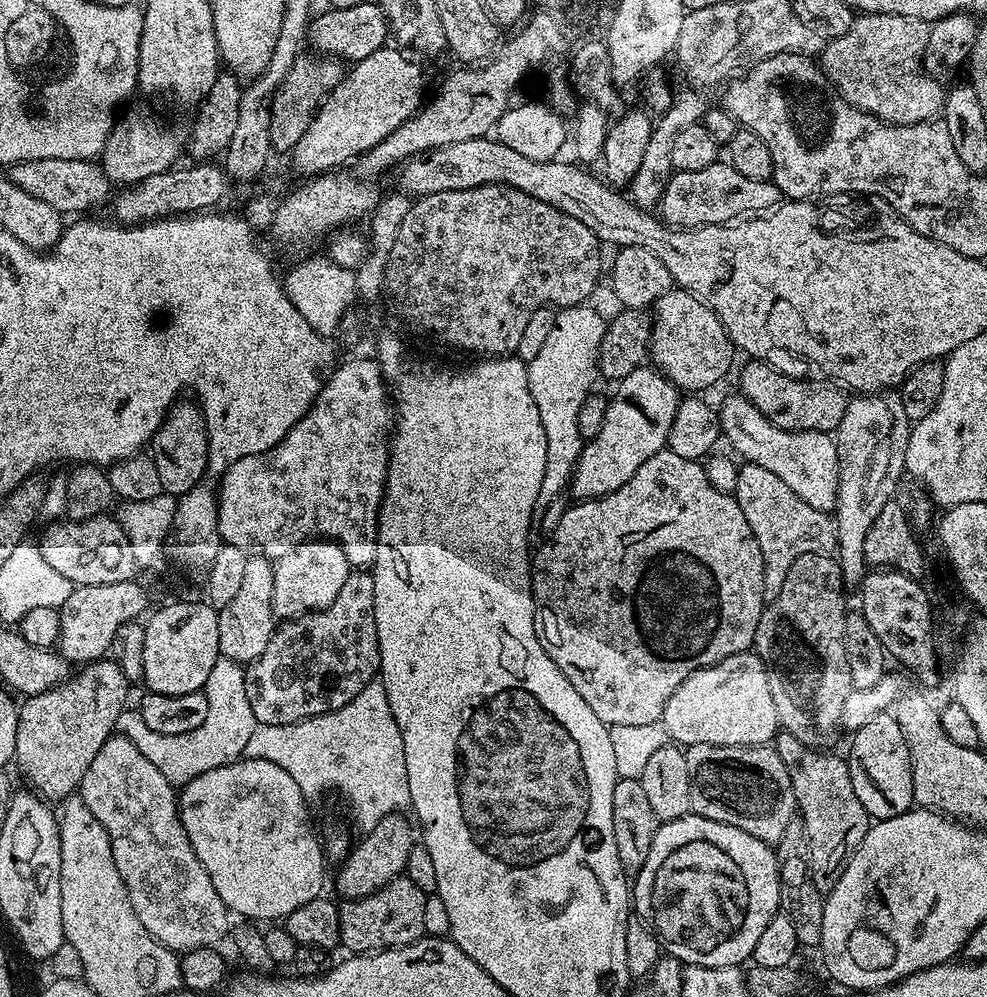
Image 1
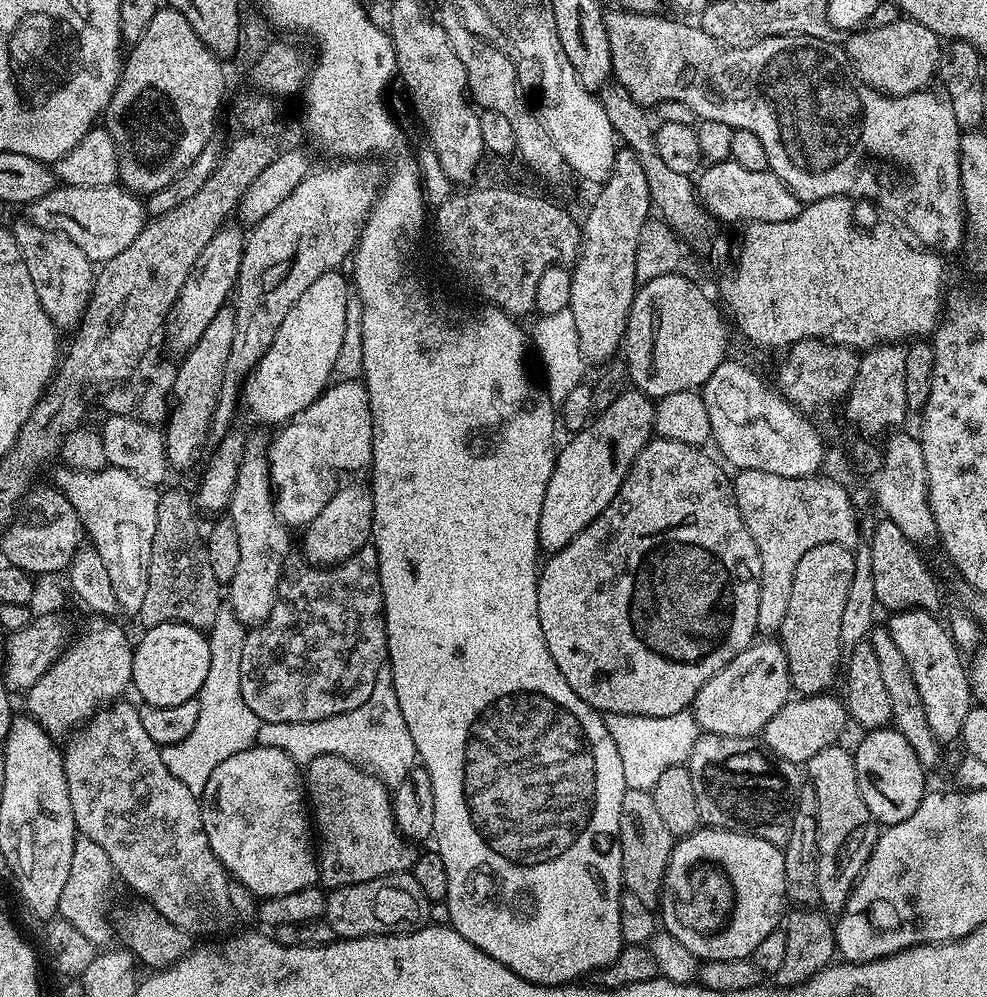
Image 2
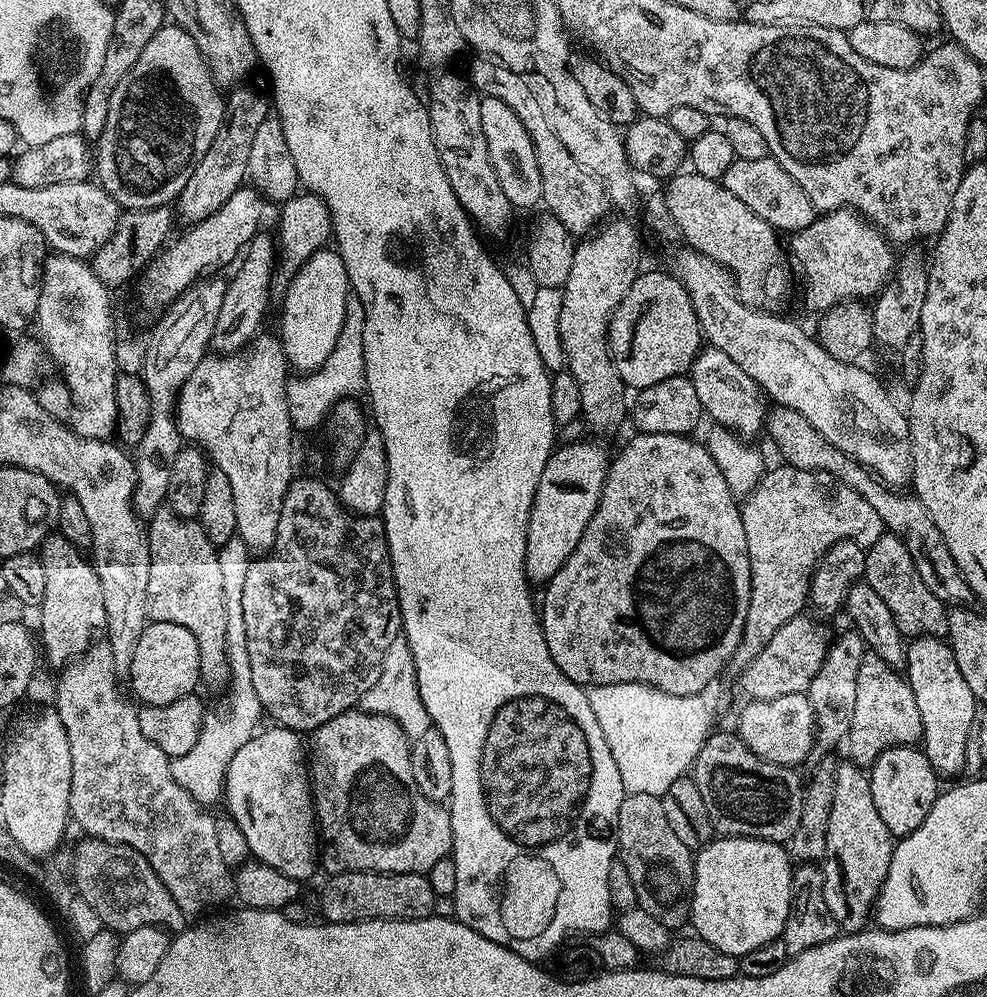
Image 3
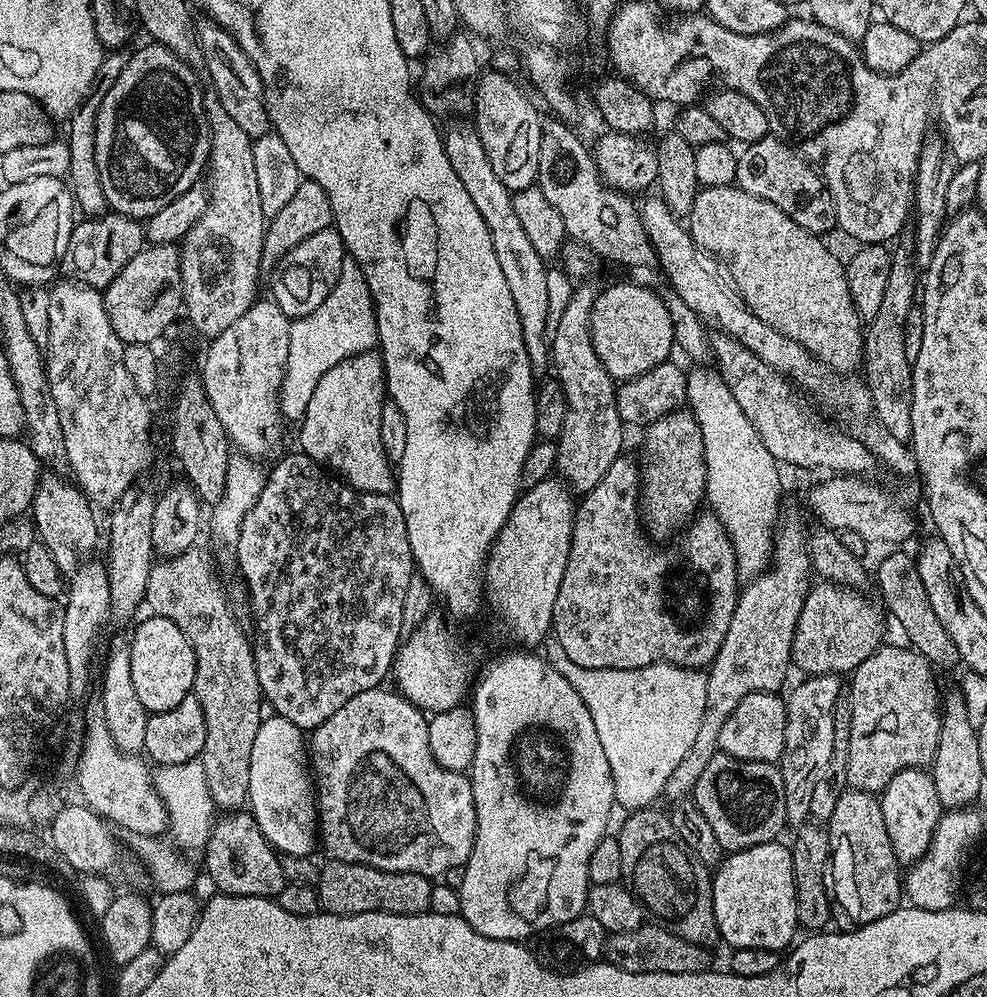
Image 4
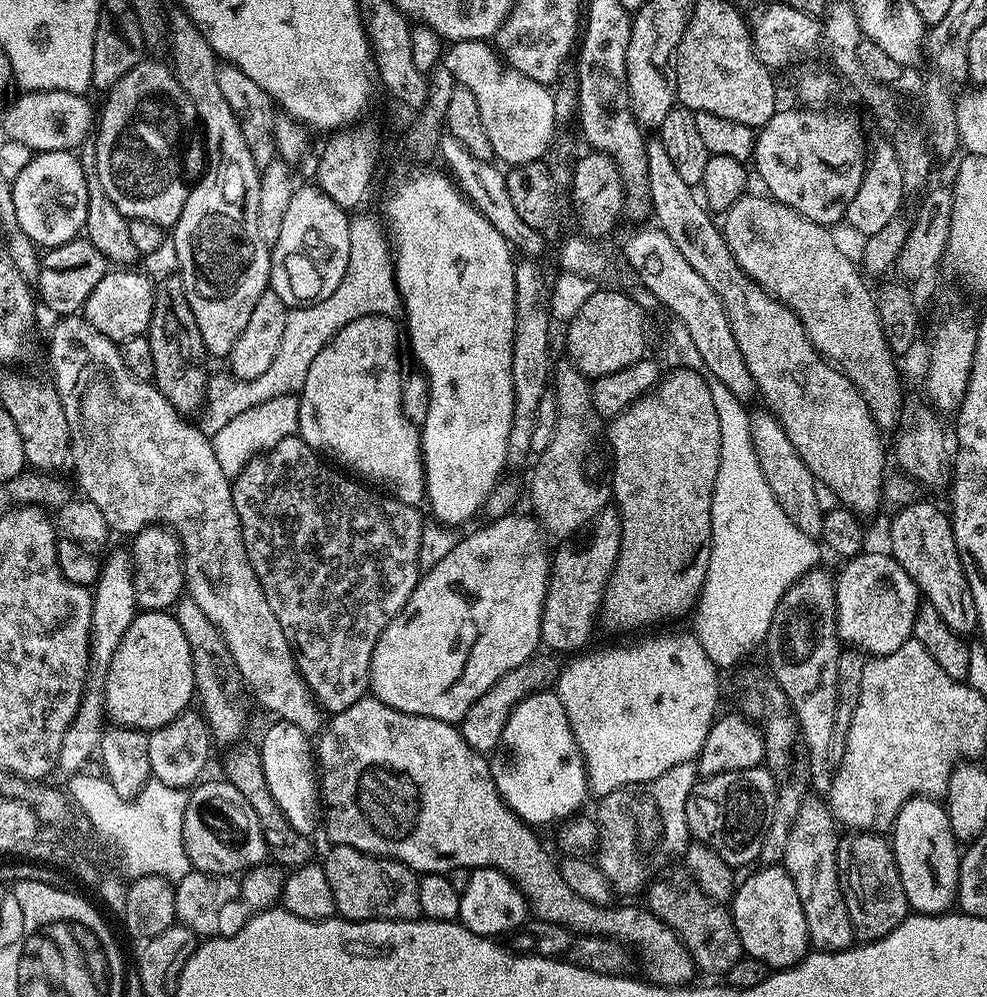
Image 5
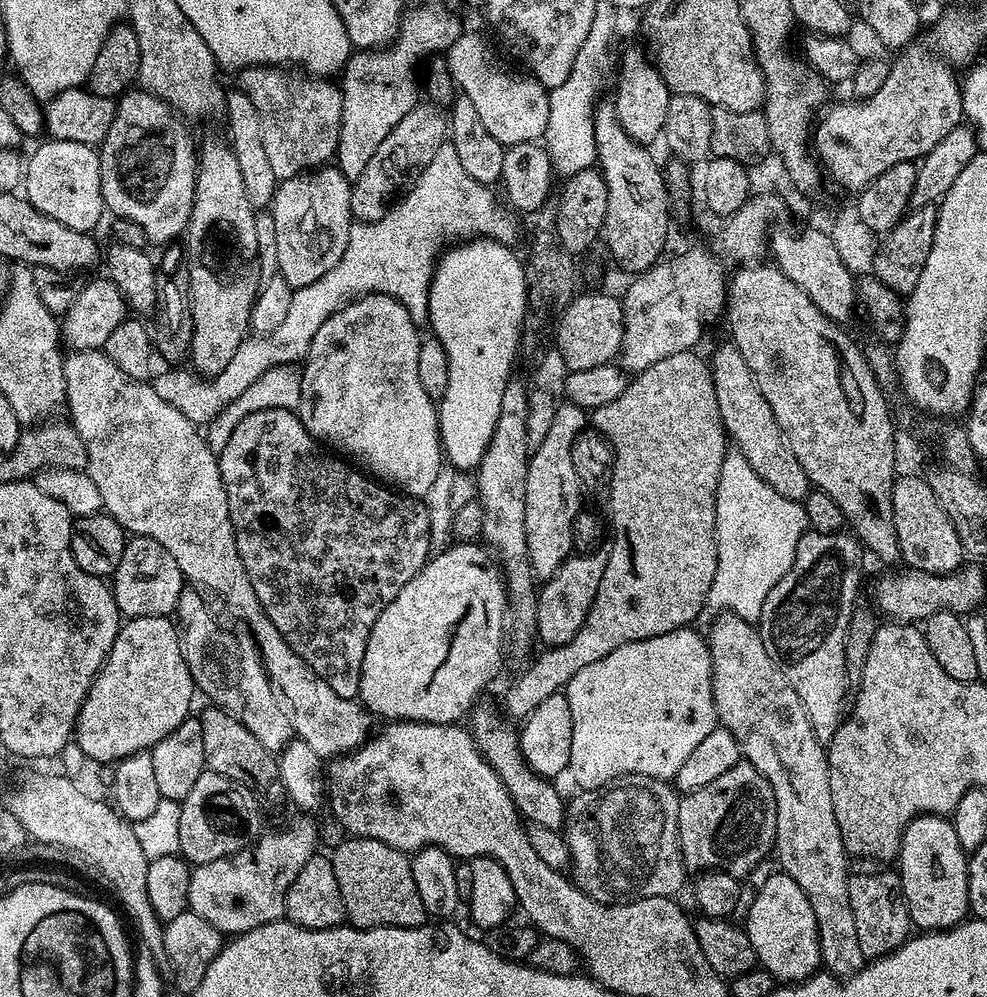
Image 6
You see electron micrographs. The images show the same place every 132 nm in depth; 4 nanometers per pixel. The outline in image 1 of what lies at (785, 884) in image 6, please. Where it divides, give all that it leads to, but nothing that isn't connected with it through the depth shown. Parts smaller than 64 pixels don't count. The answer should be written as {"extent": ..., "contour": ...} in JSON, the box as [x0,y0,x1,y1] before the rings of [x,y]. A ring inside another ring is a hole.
{"extent":[630,814,780,966],"contour":[[[689,814],[677,820],[663,821],[656,829],[654,842],[650,842],[650,854],[646,854],[646,862],[642,862],[640,869],[634,873],[634,879],[630,884],[630,904],[635,915],[656,933],[660,939],[661,949],[667,955],[678,958],[681,964],[685,966],[690,964],[698,966],[743,965],[743,960],[747,961],[751,957],[754,946],[758,943],[758,937],[762,935],[762,930],[766,930],[768,923],[780,912],[780,875],[773,845],[746,834],[746,830],[738,830],[738,826],[726,826],[722,822],[714,822],[705,816]]]}

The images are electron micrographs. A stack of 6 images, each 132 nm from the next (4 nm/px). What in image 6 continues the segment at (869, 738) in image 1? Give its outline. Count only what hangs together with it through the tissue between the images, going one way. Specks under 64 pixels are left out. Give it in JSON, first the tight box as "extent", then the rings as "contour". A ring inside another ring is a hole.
{"extent":[898,816,969,932],"contour":[[[917,816],[906,826],[900,843],[898,875],[908,916],[917,929],[939,932],[964,923],[969,915],[968,858],[951,819],[942,816]]]}

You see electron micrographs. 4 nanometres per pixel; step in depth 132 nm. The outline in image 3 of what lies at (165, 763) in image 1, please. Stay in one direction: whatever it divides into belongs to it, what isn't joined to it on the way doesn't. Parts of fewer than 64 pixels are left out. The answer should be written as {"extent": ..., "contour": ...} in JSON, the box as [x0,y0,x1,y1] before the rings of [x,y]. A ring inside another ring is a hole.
{"extent":[171,538,262,806],"contour":[[[233,538],[230,542],[219,545],[218,553],[222,566],[222,581],[225,586],[227,642],[225,654],[231,672],[230,687],[232,686],[232,693],[229,694],[226,704],[218,705],[213,712],[212,709],[205,711],[202,734],[198,734],[198,742],[194,742],[194,747],[186,754],[171,757],[174,782],[178,782],[178,786],[182,786],[182,790],[186,790],[186,794],[194,797],[201,806],[219,805],[221,803],[224,792],[224,778],[226,770],[230,766],[230,758],[234,758],[234,754],[238,754],[238,750],[242,750],[242,746],[246,746],[246,742],[250,742],[250,738],[256,735],[261,727],[260,716],[262,717],[258,694],[254,694],[254,686],[250,678],[250,658],[246,650],[246,621],[242,618],[242,586],[246,586],[246,570],[250,563],[250,550],[239,538]]]}

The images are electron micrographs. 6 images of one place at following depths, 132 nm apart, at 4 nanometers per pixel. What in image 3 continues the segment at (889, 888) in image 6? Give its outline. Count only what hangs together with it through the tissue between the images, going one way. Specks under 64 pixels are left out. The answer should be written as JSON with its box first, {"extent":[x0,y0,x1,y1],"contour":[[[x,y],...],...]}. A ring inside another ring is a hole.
{"extent":[822,763,894,934],"contour":[[[837,763],[832,774],[834,794],[822,871],[826,906],[837,925],[851,934],[861,931],[873,915],[876,895],[880,893],[892,857],[894,837],[874,807],[868,772],[859,764],[843,763]]]}

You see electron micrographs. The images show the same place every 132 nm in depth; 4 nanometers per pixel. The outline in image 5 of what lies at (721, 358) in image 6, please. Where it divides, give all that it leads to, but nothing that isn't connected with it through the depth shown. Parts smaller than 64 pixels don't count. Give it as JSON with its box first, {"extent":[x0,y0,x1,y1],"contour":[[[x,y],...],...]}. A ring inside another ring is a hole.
{"extent":[752,410,825,538],"contour":[[[767,410],[753,411],[752,417],[752,441],[754,442],[754,454],[758,454],[758,466],[762,466],[762,478],[766,478],[766,486],[770,486],[770,494],[782,506],[786,518],[802,530],[802,534],[816,538],[822,530],[822,518],[825,509],[820,508],[820,496],[816,493],[818,481],[812,476],[812,472],[802,462],[798,450],[794,450],[794,442],[786,438],[786,430],[776,420],[776,417]]]}

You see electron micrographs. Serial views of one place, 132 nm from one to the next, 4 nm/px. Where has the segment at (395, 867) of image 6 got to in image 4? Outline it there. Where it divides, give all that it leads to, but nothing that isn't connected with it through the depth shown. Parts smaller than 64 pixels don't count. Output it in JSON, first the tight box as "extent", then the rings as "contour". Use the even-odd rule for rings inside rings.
{"extent":[315,860,433,916],"contour":[[[328,860],[321,867],[320,882],[315,885],[320,896],[320,907],[336,916],[349,916],[363,912],[389,912],[403,916],[421,916],[430,909],[430,890],[433,881],[413,872],[387,872],[369,864],[351,864],[341,860]]]}

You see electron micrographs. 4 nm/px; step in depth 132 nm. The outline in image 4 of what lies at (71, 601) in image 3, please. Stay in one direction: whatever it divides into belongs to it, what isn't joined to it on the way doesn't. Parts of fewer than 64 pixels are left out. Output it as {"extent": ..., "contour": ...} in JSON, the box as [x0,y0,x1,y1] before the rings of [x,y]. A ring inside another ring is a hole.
{"extent":[30,474,100,574],"contour":[[[60,474],[41,475],[30,509],[30,519],[36,525],[39,543],[44,544],[46,550],[50,550],[54,562],[65,574],[75,572],[95,553],[92,551],[95,550],[96,539],[100,536],[96,529],[96,516],[92,513],[92,501],[71,479],[68,480],[63,480]]]}

